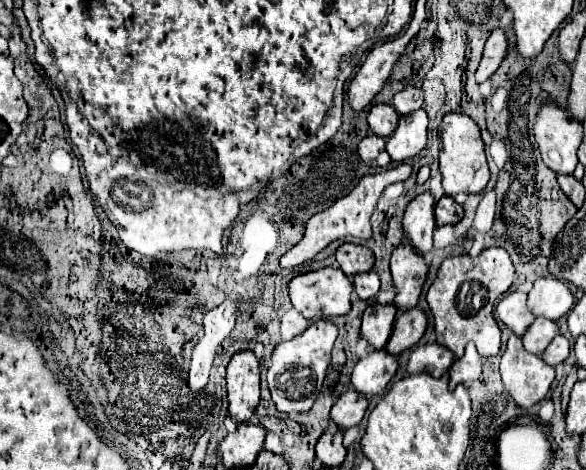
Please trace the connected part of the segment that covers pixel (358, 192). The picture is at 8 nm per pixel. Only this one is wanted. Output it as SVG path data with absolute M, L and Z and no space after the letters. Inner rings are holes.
M399 164L395 168L387 168L379 174L371 174L371 176L365 176L359 180L359 184L353 188L353 192L349 192L345 198L337 200L331 208L315 214L311 218L311 222L307 222L307 230L305 230L305 236L301 238L299 244L295 244L283 258L281 258L281 266L283 268L293 268L293 266L299 266L303 264L305 260L311 260L315 254L319 254L325 246L329 246L333 240L339 240L339 238L347 238L347 236L355 236L355 238L361 238L361 240L369 240L371 238L371 214L375 210L375 204L379 200L379 196L383 194L383 190L389 186L389 184L395 184L395 182L405 182L407 178L411 176L411 164Z

